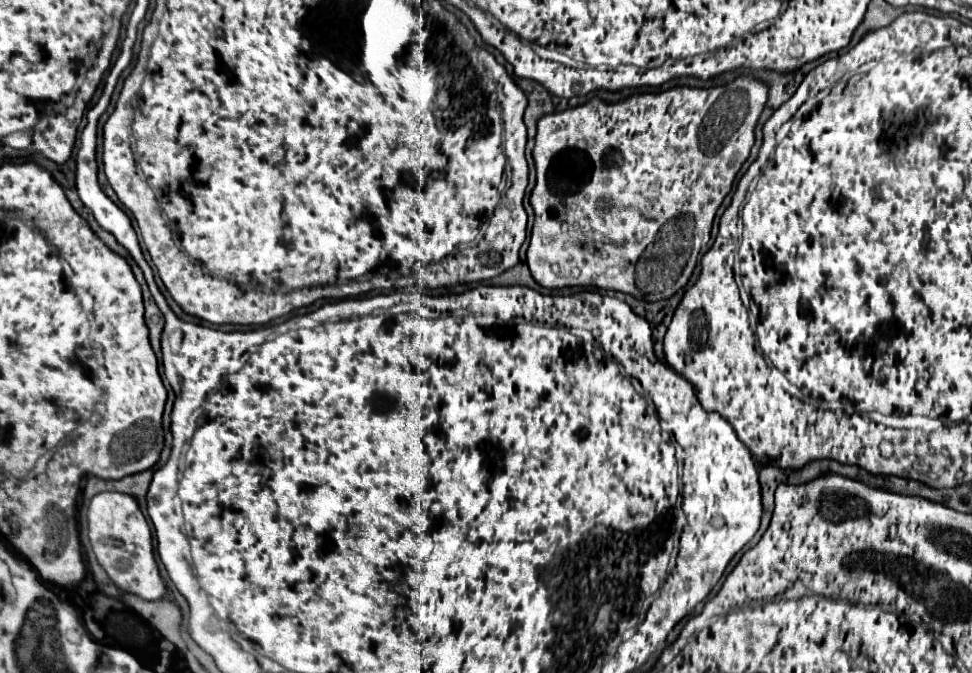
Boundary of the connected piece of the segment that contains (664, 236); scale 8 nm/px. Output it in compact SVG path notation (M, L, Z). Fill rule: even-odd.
M736 77L732 83L712 87L712 89L674 87L674 89L668 89L664 93L656 93L656 95L654 93L634 95L622 103L616 103L616 105L608 105L600 99L592 99L586 105L580 105L576 109L566 109L562 113L542 117L538 121L536 145L532 151L534 163L536 163L536 187L532 189L530 203L534 207L536 221L534 221L530 247L528 247L528 267L530 267L536 283L540 283L542 287L548 287L548 289L560 289L560 287L614 289L614 291L622 291L622 293L634 295L634 297L644 299L644 301L668 299L678 289L682 289L688 283L688 279L696 267L700 247L710 241L712 221L714 221L714 215L716 215L722 199L732 189L736 173L740 171L742 163L750 155L750 149L754 145L754 127L756 127L758 117L764 109L766 97L768 97L766 85L762 85L760 81L754 81L752 77ZM648 247L650 247L650 271L638 271L636 265ZM678 257L686 259L680 267L676 265Z

